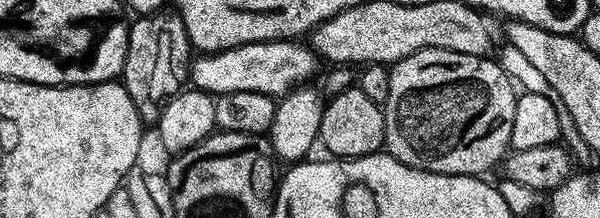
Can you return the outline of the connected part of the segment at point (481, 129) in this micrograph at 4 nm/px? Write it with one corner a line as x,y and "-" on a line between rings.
422,49
390,66
389,95
385,104
385,149
414,169
445,175
487,175
511,149
513,111
517,89
490,56
474,57
457,51

